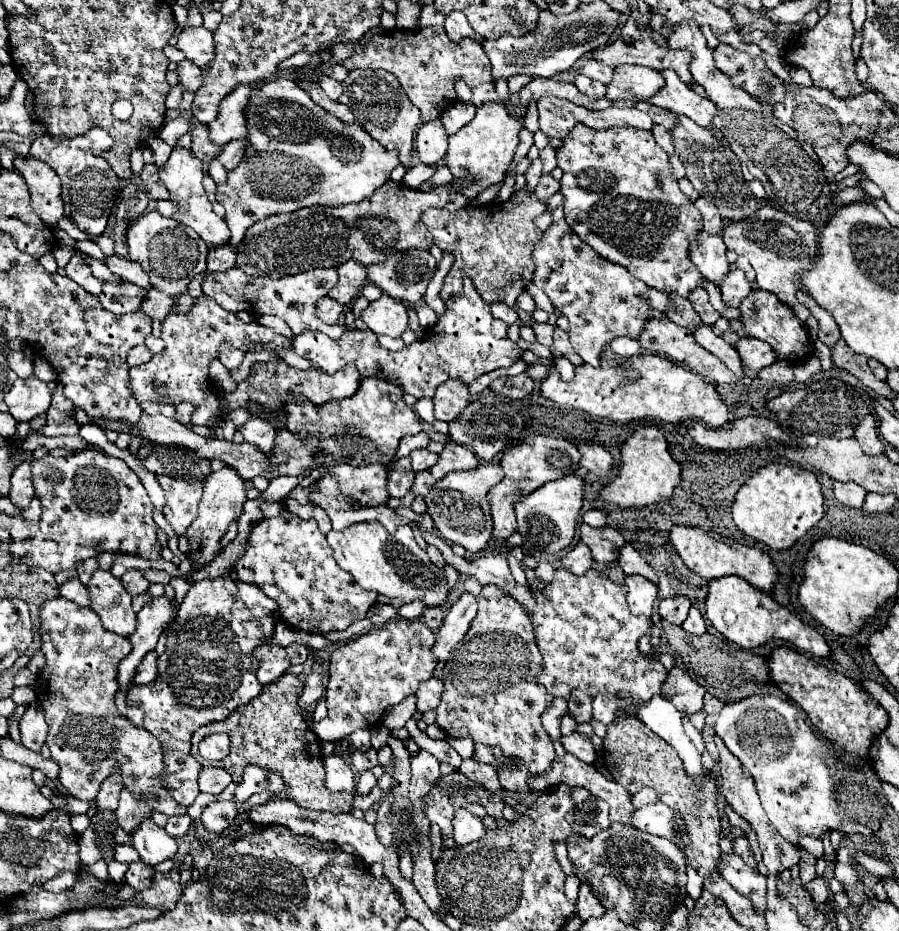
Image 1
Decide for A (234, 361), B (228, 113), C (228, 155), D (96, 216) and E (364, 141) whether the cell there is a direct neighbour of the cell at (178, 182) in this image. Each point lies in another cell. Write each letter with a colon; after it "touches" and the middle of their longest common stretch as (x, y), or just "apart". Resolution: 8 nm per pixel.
A: apart
B: apart
C: apart
D: apart
E: touches (229, 230)

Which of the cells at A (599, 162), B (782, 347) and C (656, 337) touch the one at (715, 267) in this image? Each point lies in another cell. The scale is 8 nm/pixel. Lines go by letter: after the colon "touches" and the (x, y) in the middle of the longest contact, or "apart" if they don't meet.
A: touches (691, 258)
B: apart
C: apart

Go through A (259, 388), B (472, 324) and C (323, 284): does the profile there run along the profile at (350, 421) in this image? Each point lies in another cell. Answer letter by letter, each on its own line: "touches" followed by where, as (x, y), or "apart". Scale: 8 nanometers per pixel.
A: touches (286, 402)
B: touches (387, 379)
C: apart

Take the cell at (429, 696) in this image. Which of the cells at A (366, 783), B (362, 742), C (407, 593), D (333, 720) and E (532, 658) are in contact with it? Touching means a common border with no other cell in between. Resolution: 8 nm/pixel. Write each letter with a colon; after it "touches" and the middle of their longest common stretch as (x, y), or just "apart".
A: apart
B: apart
C: apart
D: touches (421, 682)
E: touches (441, 694)

